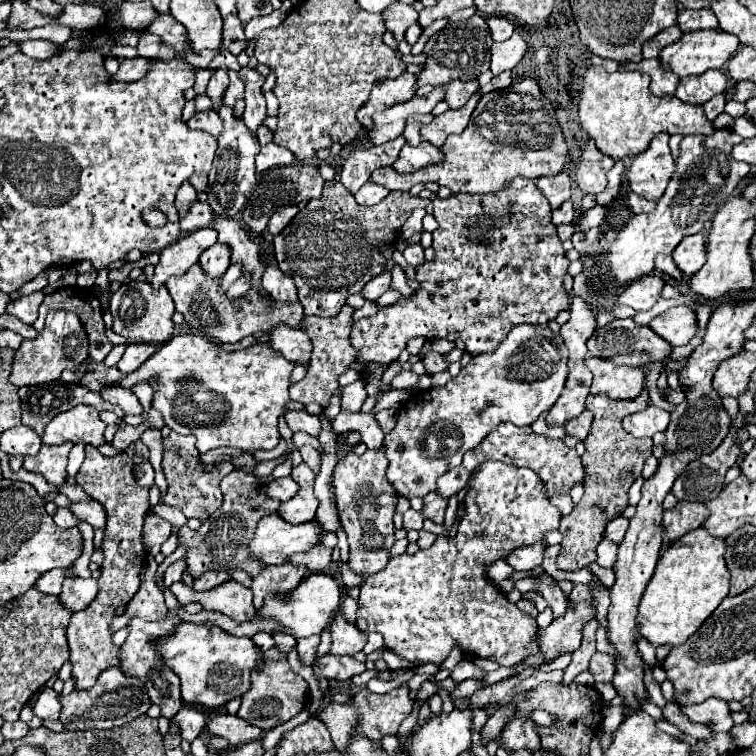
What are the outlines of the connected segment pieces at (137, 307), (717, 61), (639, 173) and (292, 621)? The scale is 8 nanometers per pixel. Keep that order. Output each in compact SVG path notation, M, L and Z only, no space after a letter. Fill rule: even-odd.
M130 281L128 285L122 285L110 299L110 313L112 313L112 331L118 335L124 335L130 339L130 343L154 343L162 345L174 335L174 303L168 295L166 287L160 287L156 293L150 283L144 281Z
M702 29L702 31L690 31L680 37L680 41L664 47L660 51L660 61L664 67L670 67L678 77L688 77L688 75L702 75L708 69L722 69L732 55L736 55L740 47L740 41L736 35L724 33L720 29Z
M660 133L652 139L648 151L634 157L626 171L628 185L634 193L648 201L658 201L676 171L676 161L668 147L670 135Z
M312 573L308 575L302 583L298 583L296 589L292 589L286 595L272 593L264 599L264 605L258 609L260 619L270 619L282 625L282 631L294 635L296 639L300 637L310 637L310 635L320 635L328 623L332 621L336 609L340 609L340 587L332 575L324 573Z

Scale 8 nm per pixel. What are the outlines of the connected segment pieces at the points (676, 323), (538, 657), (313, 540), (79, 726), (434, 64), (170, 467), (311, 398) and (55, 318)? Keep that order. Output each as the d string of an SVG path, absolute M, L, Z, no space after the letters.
M672 307L650 321L650 329L656 331L664 341L672 343L672 347L686 345L696 333L696 317L690 307Z
M574 585L572 587L572 593L570 593L570 607L566 609L566 613L562 617L556 617L546 629L538 629L536 633L536 643L538 643L538 653L520 661L520 665L514 667L514 671L510 675L520 675L524 669L532 667L532 669L538 669L540 665L544 663L552 663L556 657L564 655L564 653L572 653L576 651L576 647L580 647L580 639L582 639L582 627L584 623L588 623L590 619L596 617L596 609L592 607L592 593L590 593L590 587L588 585Z
M272 513L260 519L248 551L264 565L278 565L284 563L292 553L306 551L320 543L320 529L322 527L316 521L290 525L284 523L284 519L280 519L276 513Z
M108 667L106 671L102 671L96 685L90 687L88 691L74 689L68 697L58 695L58 699L62 705L60 721L66 731L122 727L122 725L130 723L132 719L144 715L146 709L150 707L150 699L148 699L144 683L140 683L140 679L136 679L136 677L126 677L120 667Z
M474 15L468 21L462 23L452 23L448 21L448 25L444 29L440 29L438 33L434 33L428 43L424 45L424 55L426 55L426 65L422 69L422 73L418 75L416 81L416 89L422 85L434 85L434 87L442 87L450 81L472 81L478 79L480 73L490 69L490 47L492 47L492 37L486 25L486 19L482 15Z
M170 433L164 439L164 455L162 455L162 471L168 481L168 493L166 493L166 505L180 509L188 519L194 517L198 521L206 521L216 509L222 505L222 493L220 493L220 481L234 469L230 461L206 465L200 459L200 453L194 447L196 439L192 435L184 437L178 433Z
M344 305L342 311L336 317L330 317L330 319L326 319L326 317L306 317L306 319L302 319L302 329L312 339L314 351L312 351L312 357L310 357L310 365L308 365L306 377L290 387L290 399L292 401L300 401L302 405L318 403L318 405L326 407L330 397L336 391L340 391L338 375L344 373L356 361L356 349L350 345L352 313L354 313L354 309Z
M50 311L46 317L46 327L36 339L24 339L14 355L10 381L16 387L44 385L60 379L62 371L72 369L88 359L88 337L82 329L78 315L72 311Z

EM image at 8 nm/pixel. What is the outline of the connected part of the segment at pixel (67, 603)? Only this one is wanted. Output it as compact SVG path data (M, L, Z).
M66 579L58 599L62 607L68 607L68 611L76 613L88 607L88 603L92 603L96 593L98 593L96 579Z

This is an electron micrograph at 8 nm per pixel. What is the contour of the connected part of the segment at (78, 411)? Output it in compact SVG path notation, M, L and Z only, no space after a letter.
M76 405L72 411L56 415L46 425L44 435L40 437L44 445L62 445L66 441L84 443L84 445L102 445L106 425L100 421L94 407Z

